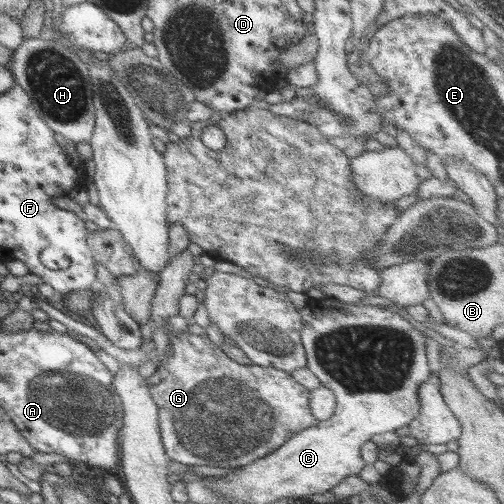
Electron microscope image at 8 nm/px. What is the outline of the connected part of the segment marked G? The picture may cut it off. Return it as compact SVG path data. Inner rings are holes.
M179 333L169 338L169 351L162 366L146 379L147 390L158 411L158 429L166 456L189 466L193 477L218 477L263 458L296 432L318 423L309 414L309 391L297 384L290 373L259 365L243 366L231 360L207 337Z

